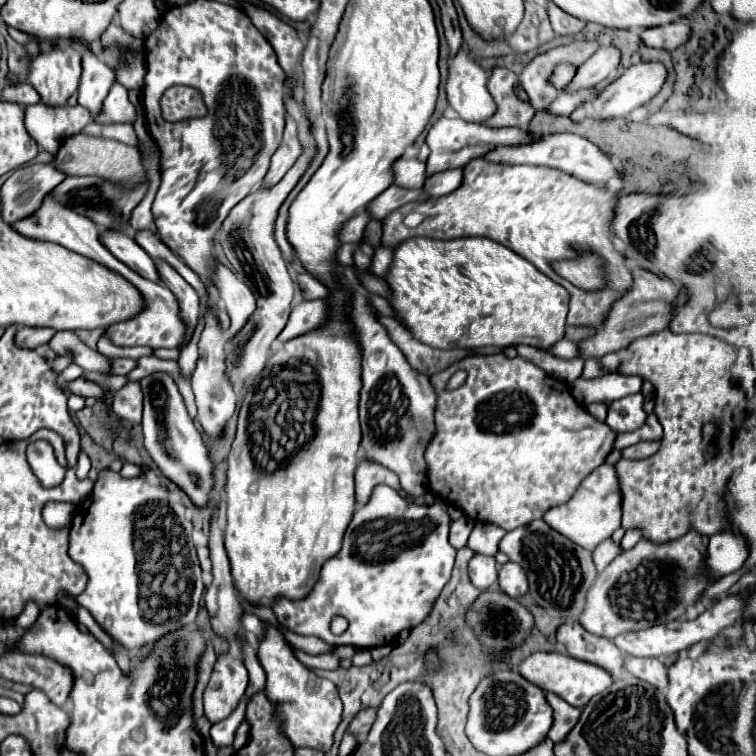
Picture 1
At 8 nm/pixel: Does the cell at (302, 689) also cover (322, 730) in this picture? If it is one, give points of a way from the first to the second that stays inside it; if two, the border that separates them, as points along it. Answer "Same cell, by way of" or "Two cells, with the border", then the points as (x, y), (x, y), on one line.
Same cell, by way of (307, 710)

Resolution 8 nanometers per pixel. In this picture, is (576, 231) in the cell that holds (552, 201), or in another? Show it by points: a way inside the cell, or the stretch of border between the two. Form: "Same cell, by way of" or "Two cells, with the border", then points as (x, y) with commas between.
Same cell, by way of (557, 217)

